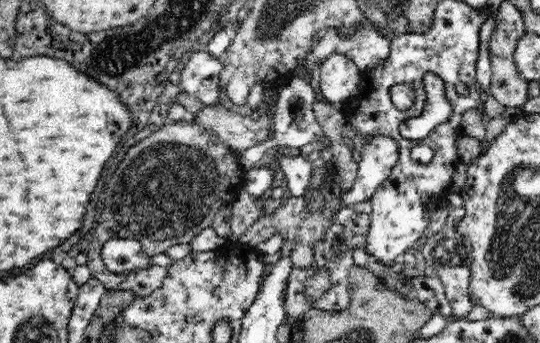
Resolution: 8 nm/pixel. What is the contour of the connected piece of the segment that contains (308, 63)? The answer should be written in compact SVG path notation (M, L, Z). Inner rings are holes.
M369 24L359 26L350 36L341 36L339 28L326 28L323 34L317 45L307 52L302 65L307 73L311 74L317 63L336 51L349 54L362 71L374 68L390 54L389 41Z

